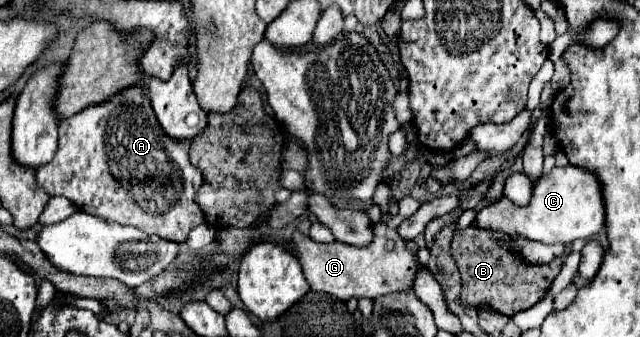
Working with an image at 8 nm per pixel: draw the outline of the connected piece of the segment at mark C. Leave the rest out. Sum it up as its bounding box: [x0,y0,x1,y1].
[475,165,605,243]

